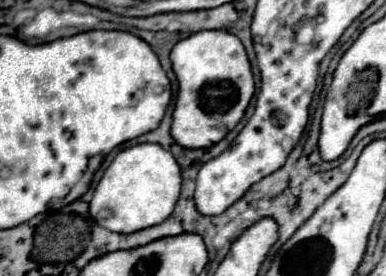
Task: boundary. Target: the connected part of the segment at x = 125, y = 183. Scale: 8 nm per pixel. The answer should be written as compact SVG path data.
M135 144L117 152L111 166L105 170L89 202L89 214L95 224L111 232L131 234L167 220L179 200L179 192L181 170L173 154L159 144Z

